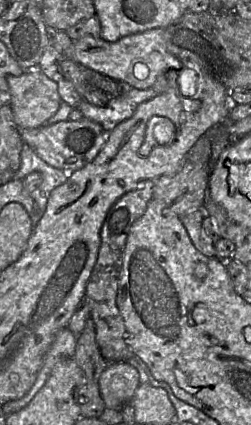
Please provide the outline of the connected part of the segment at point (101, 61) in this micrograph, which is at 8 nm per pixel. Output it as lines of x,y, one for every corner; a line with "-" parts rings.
154,28
131,34
115,42
108,42
101,37
86,35
74,41
71,48
71,57
65,58
70,58
85,67
88,67
94,71
97,71
98,73
106,75
107,77
122,83
123,85
128,87
135,87
138,89
151,88
161,74
165,74
167,81
173,81
175,83
175,87
177,88
177,81
172,76
176,76
182,68
180,59
170,54
166,49
164,28

